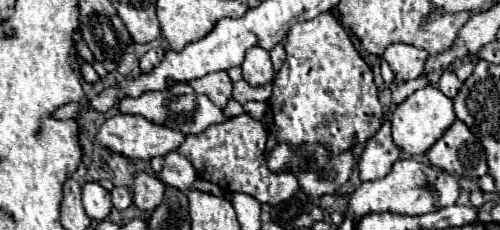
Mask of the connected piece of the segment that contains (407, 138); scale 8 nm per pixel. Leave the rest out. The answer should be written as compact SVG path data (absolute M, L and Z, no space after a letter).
M426 86L410 94L396 108L392 118L392 138L404 152L412 156L420 156L420 154L426 154L440 140L440 136L454 124L454 120L456 120L456 114L452 110L452 100L446 98L438 88Z

